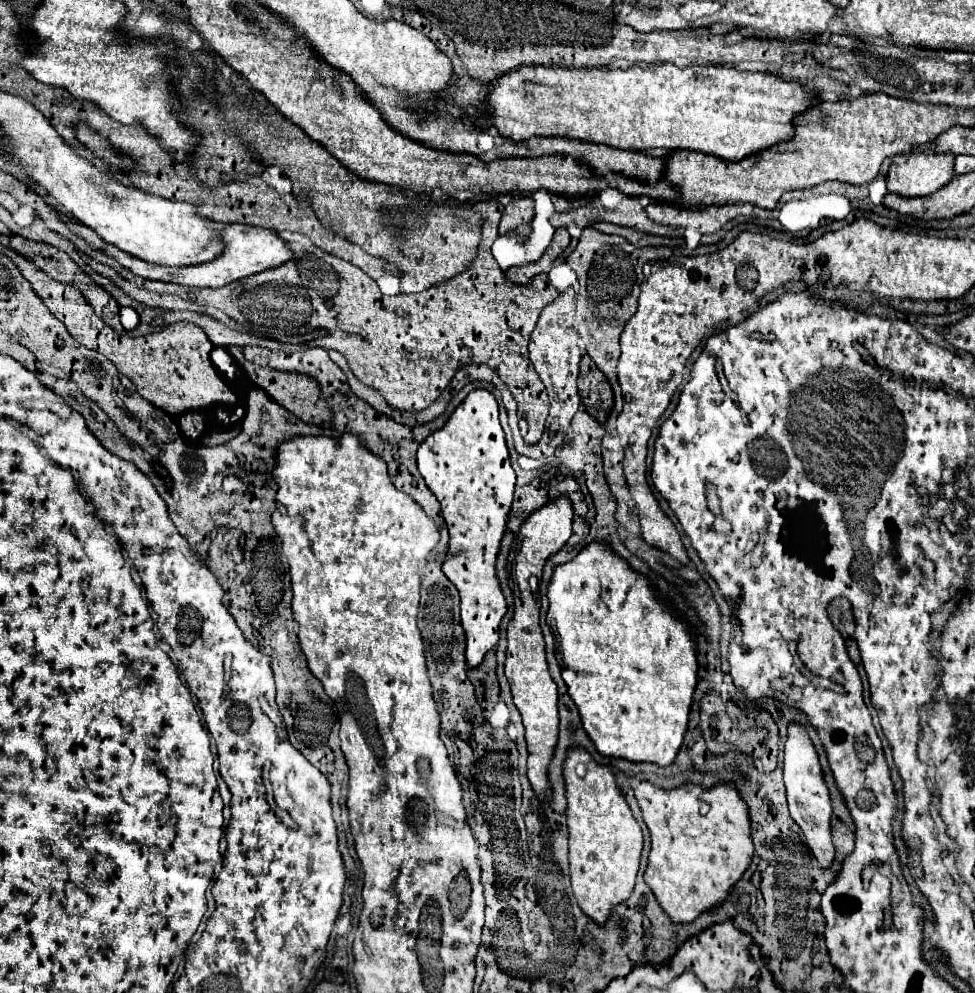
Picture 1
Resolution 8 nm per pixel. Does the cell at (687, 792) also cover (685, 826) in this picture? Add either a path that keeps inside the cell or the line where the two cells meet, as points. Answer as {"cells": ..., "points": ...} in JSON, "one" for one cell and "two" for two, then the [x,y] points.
{"cells":"one","points":[[680,811]]}

